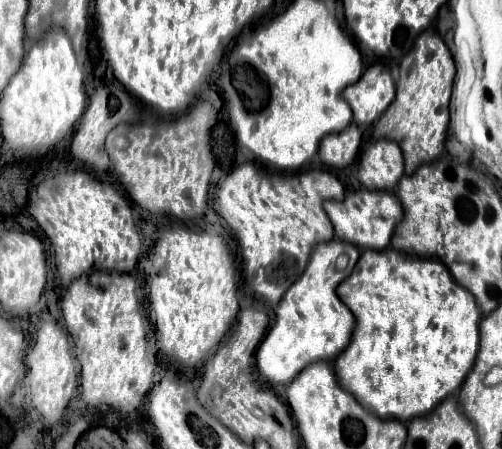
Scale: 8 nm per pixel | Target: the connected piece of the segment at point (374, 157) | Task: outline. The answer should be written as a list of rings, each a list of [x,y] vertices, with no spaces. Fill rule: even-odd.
[[[380,138],[362,146],[358,158],[358,180],[368,190],[392,190],[402,174],[402,150],[398,142]]]

